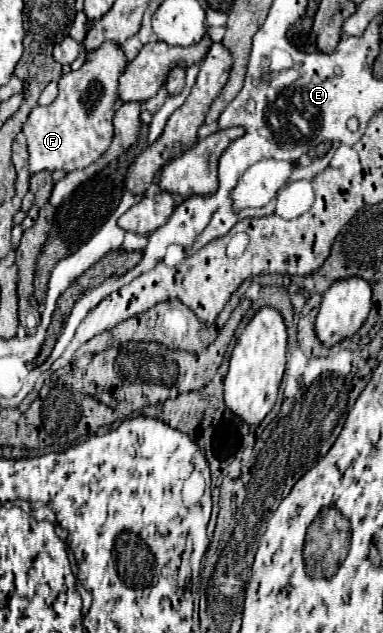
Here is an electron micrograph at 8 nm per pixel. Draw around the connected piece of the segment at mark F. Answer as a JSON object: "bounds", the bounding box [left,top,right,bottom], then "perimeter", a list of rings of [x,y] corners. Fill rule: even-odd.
{"bounds":[22,41,126,173],"perimeter":[[[108,41],[100,49],[88,53],[86,63],[78,71],[62,75],[58,81],[58,97],[46,107],[34,107],[22,129],[28,139],[30,173],[44,169],[62,169],[66,173],[84,169],[110,147],[118,77],[124,67],[126,61],[120,45]]]}

